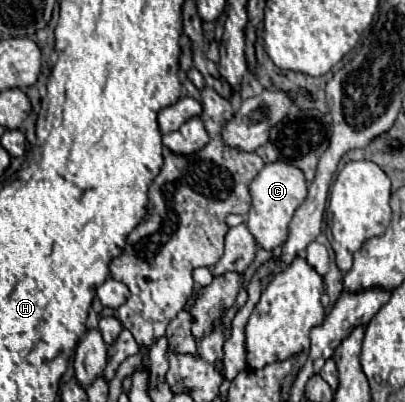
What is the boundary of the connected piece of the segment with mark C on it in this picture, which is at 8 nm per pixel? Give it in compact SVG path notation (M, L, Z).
M284 161L266 163L264 169L250 183L250 195L252 195L252 207L248 213L248 229L266 251L272 251L284 241L284 235L288 235L288 223L294 211L306 199L304 173L298 167L292 167L290 163Z

